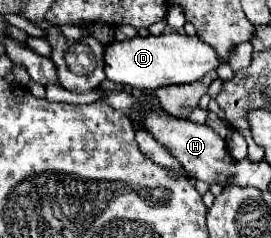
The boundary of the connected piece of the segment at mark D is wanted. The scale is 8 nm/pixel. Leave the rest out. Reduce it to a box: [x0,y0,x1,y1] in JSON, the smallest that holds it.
[104,32,222,90]

